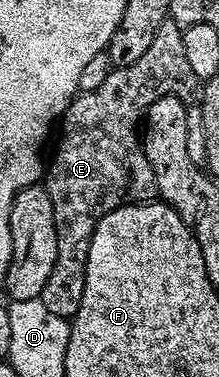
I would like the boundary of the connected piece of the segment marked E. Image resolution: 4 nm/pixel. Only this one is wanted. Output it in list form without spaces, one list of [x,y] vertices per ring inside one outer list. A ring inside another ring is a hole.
[[[164,21],[148,50],[135,63],[113,68],[102,87],[73,97],[58,122],[60,138],[42,173],[42,184],[54,211],[58,259],[54,259],[54,271],[50,271],[50,279],[46,279],[39,296],[54,315],[71,319],[82,303],[88,241],[97,223],[122,205],[148,203],[157,196],[138,130],[155,101],[163,97],[188,99],[197,88],[198,79],[190,71],[182,47],[183,34],[178,23]]]

